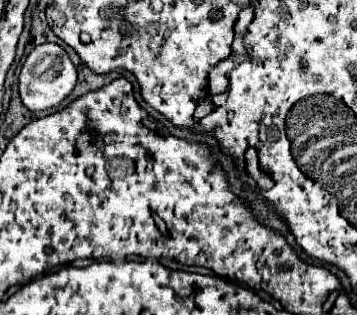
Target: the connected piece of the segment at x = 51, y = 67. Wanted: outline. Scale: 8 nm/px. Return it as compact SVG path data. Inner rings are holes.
M42 43L34 47L26 57L26 63L18 77L20 99L34 113L60 105L72 93L74 85L76 85L76 67L72 65L68 53L56 43Z

